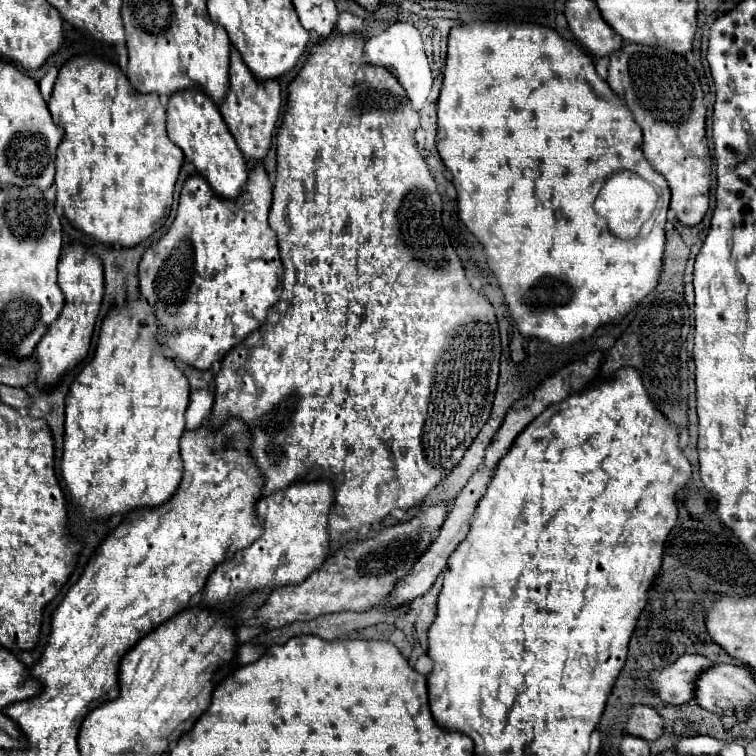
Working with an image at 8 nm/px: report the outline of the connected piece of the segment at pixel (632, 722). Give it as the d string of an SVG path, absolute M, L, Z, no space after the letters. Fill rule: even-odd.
M634 706L630 708L630 720L626 722L626 732L652 742L664 734L664 718L654 708Z

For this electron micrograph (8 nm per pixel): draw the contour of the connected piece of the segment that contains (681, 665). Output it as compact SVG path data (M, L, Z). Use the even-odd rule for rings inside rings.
M684 654L674 664L652 672L650 682L664 702L680 706L694 698L696 678L710 666L714 666L714 662L702 654Z

